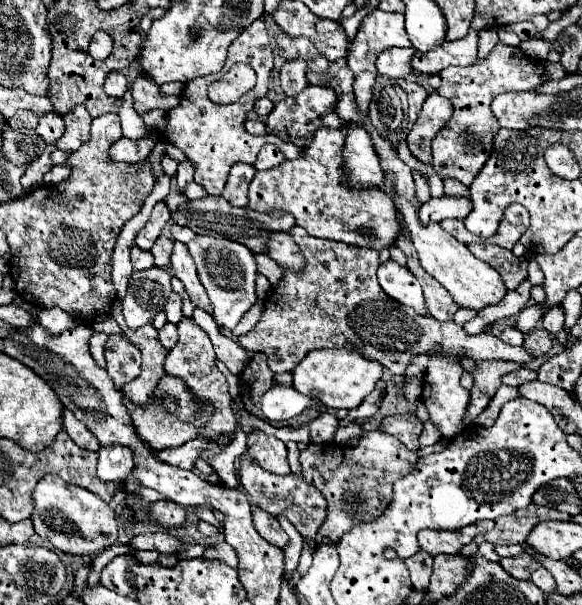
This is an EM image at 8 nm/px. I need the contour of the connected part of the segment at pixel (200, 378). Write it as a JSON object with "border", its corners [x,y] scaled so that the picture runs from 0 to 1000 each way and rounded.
{"border":[[[314,524],[304,537],[308,544],[308,564],[304,570],[290,580],[287,593],[284,593],[284,613],[290,620],[304,620],[311,623],[321,640],[342,656],[342,660],[356,660],[369,669],[369,686],[363,689],[363,696],[352,702],[349,709],[349,722],[363,722],[363,726],[373,726],[373,732],[380,736],[390,736],[393,726],[390,722],[380,722],[383,716],[400,716],[407,709],[407,696],[404,696],[404,686],[397,679],[397,653],[390,646],[390,630],[383,623],[383,617],[373,610],[369,597],[369,580],[366,580],[366,567],[359,560],[359,554],[335,534],[332,524]]]}

